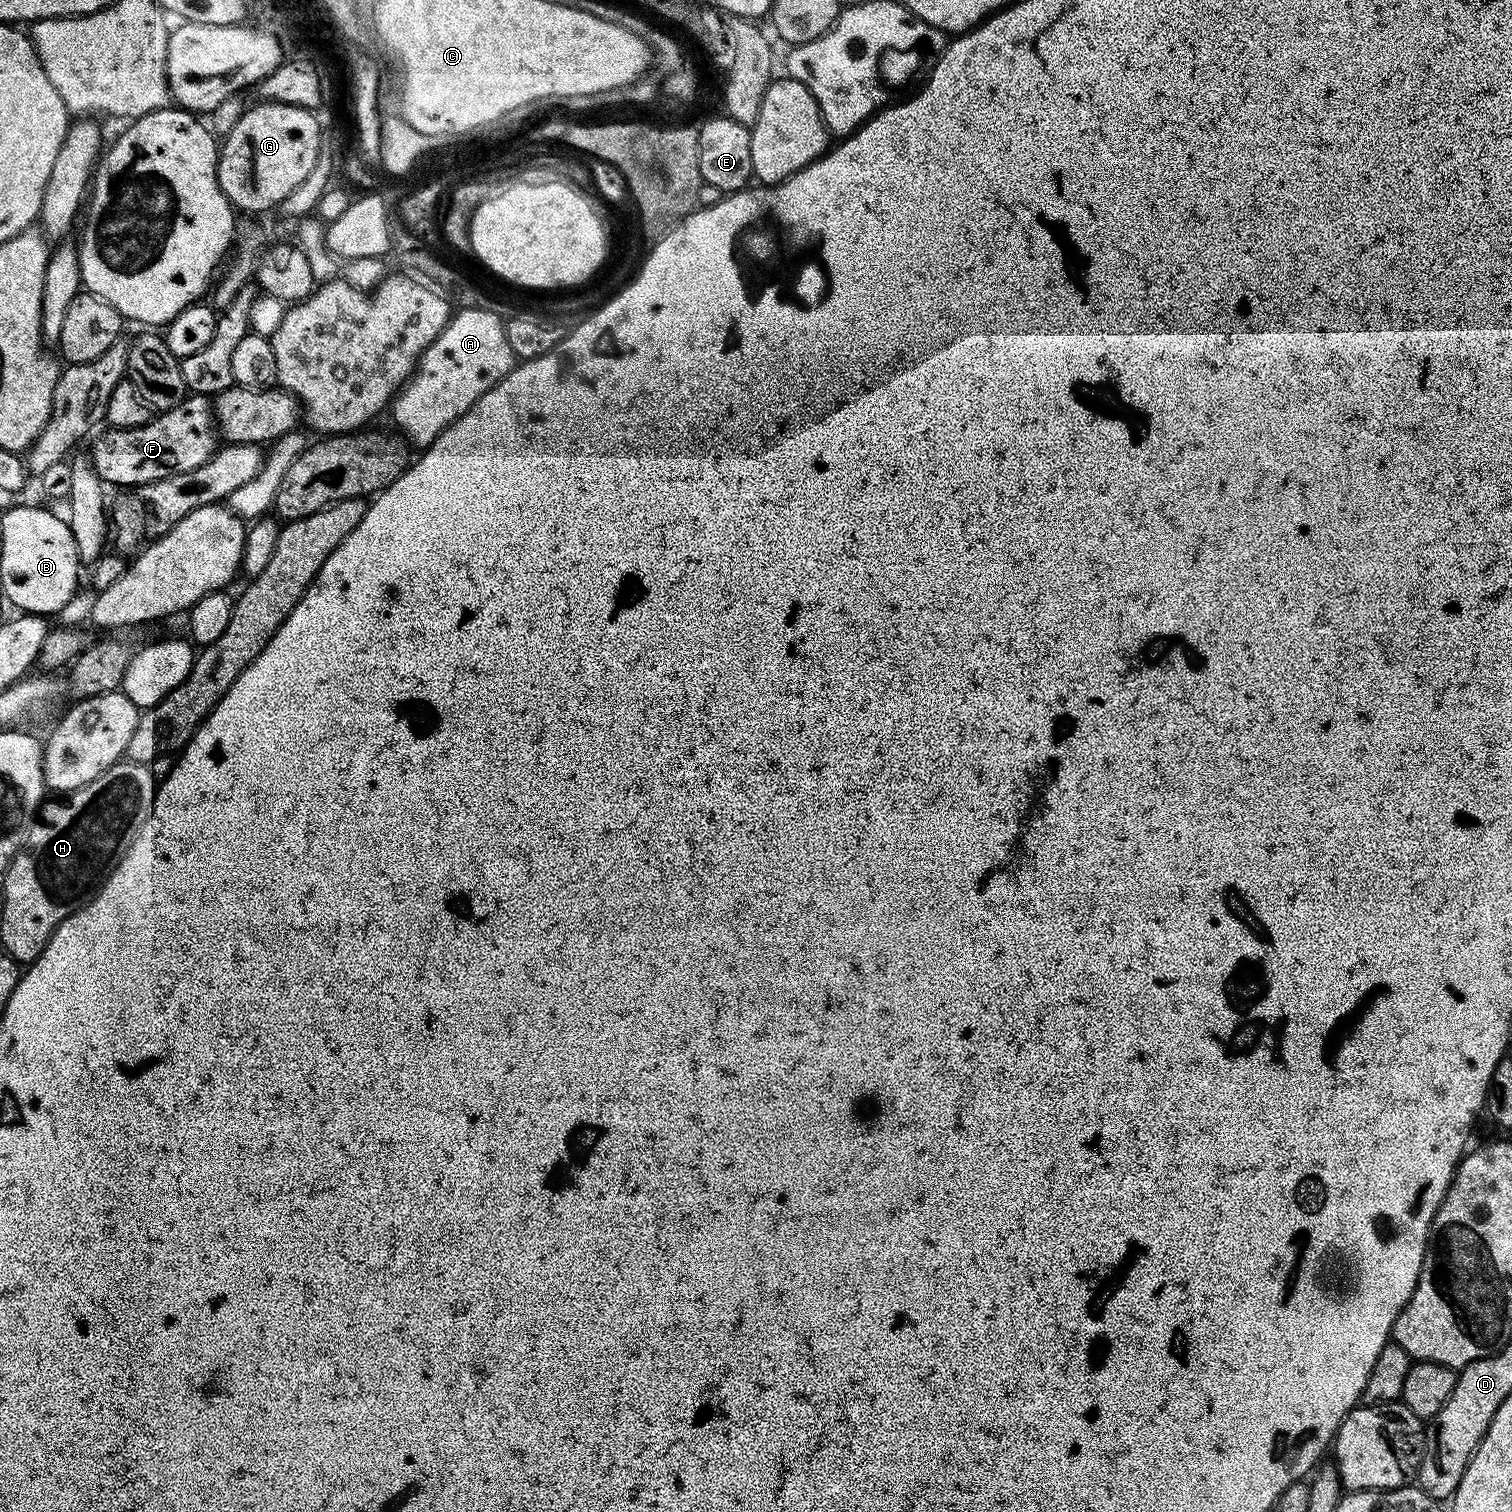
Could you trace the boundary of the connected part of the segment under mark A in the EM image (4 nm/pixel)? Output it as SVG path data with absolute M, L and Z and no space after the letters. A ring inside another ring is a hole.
M461 307L449 320L448 325L438 334L438 338L424 352L411 380L392 397L390 413L395 427L402 433L405 441L423 450L438 439L450 425L471 410L491 388L504 379L514 367L514 357L510 342L506 342L505 321L500 320L492 308Z

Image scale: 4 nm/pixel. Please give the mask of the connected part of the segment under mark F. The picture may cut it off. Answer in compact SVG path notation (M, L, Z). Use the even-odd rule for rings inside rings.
M195 394L189 395L177 408L159 413L147 424L133 428L109 427L107 431L105 436L97 438L90 451L92 465L105 485L121 484L129 490L174 474L186 474L186 470L202 466L218 447L213 401Z

